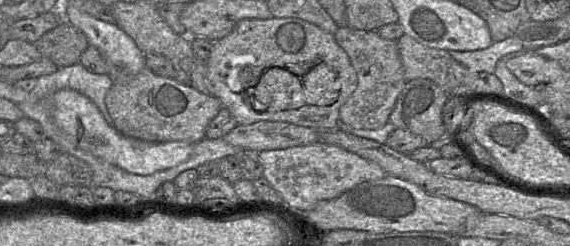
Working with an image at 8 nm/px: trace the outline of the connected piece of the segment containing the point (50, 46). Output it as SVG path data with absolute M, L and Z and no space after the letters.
M69 23L58 25L33 44L42 58L51 60L58 68L79 63L82 53L90 46L85 34Z

